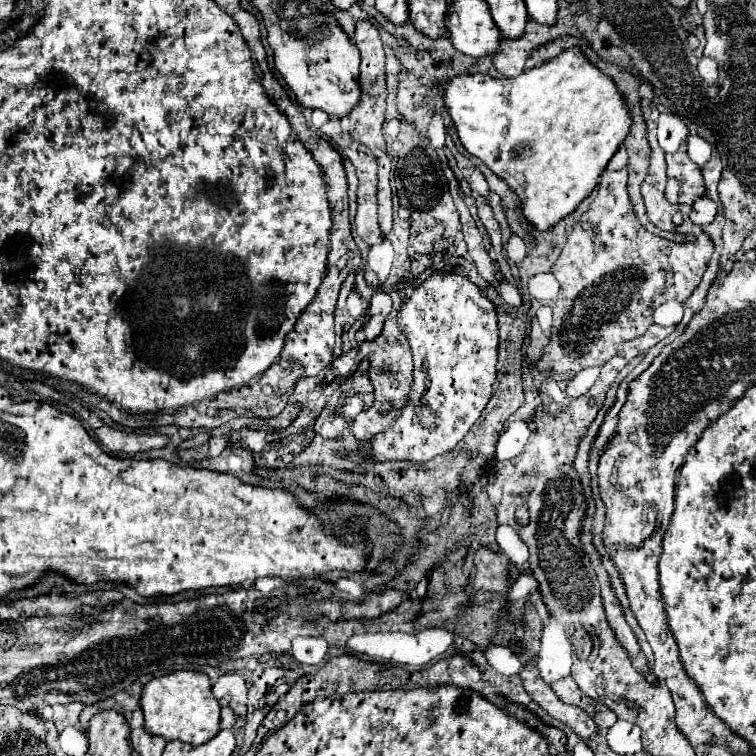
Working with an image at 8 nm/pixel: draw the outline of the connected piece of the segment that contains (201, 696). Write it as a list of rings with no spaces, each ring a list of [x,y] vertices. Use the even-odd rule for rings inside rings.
[[[173,671],[169,675],[151,679],[143,687],[141,709],[145,715],[145,729],[153,735],[161,735],[167,741],[179,739],[191,745],[203,745],[219,733],[221,705],[211,693],[211,681],[205,673],[197,671]]]

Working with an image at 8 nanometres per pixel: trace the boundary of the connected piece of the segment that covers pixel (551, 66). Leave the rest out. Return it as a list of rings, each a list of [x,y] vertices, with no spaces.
[[[569,49],[541,67],[529,69],[519,77],[489,77],[481,73],[455,75],[445,83],[443,105],[453,119],[461,145],[469,155],[479,157],[497,173],[519,197],[525,219],[537,229],[547,231],[589,197],[599,183],[609,159],[629,133],[631,115],[611,77],[593,67],[579,49]]]

